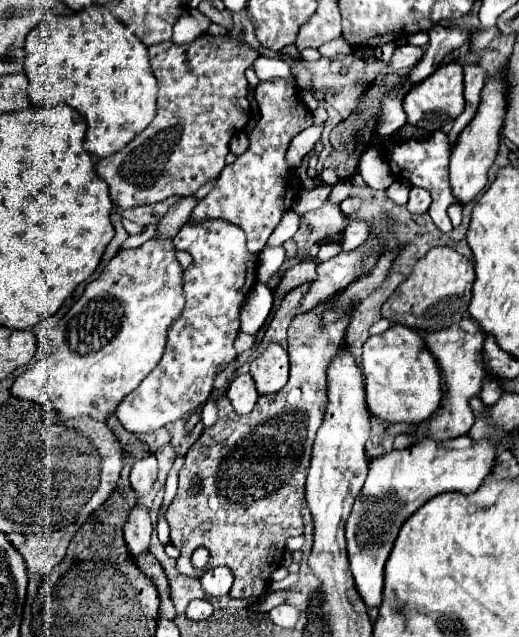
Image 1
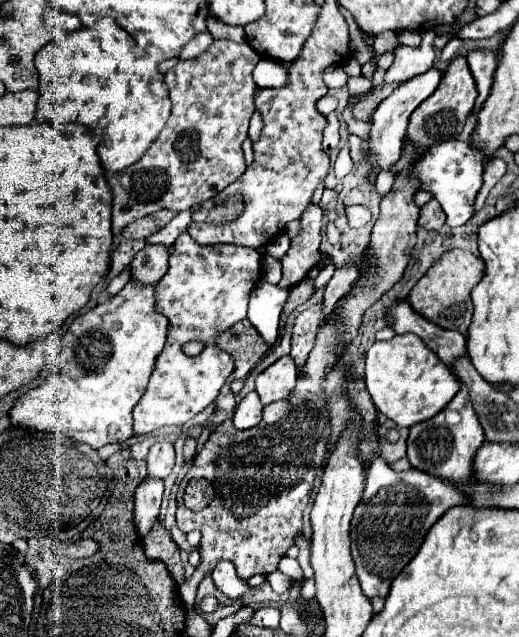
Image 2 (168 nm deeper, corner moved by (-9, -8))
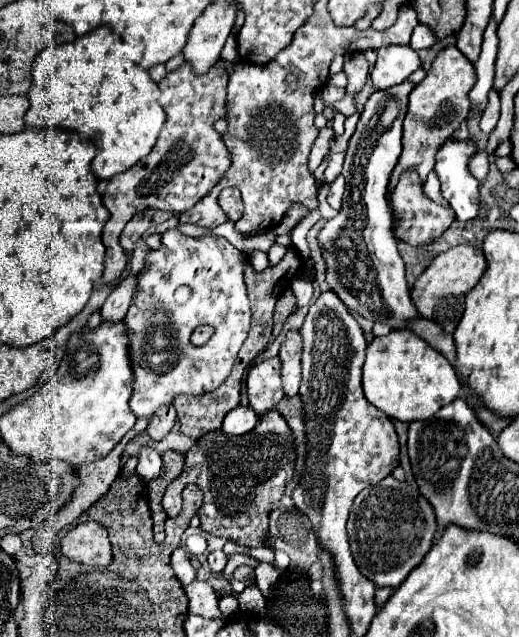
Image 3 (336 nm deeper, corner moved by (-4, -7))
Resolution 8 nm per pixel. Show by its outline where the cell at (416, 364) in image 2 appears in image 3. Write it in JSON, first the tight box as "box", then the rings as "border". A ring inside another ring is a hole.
{"box":[362,329,460,423],"border":[[[394,329],[368,345],[362,385],[366,399],[374,407],[392,419],[408,423],[430,419],[440,407],[452,403],[460,395],[460,381],[448,359],[408,329]]]}

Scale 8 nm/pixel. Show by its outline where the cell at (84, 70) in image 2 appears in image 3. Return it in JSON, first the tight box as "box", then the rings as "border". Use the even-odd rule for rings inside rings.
{"box":[26,27,166,179],"border":[[[100,27],[92,33],[86,33],[84,37],[76,37],[72,43],[56,45],[38,53],[32,63],[32,87],[28,91],[30,109],[26,111],[26,125],[34,129],[60,127],[88,135],[98,149],[90,165],[92,173],[98,179],[110,179],[112,175],[124,173],[128,167],[144,159],[152,151],[166,119],[164,109],[158,101],[158,85],[144,69],[124,57],[120,45],[120,37],[114,35],[112,29]]]}

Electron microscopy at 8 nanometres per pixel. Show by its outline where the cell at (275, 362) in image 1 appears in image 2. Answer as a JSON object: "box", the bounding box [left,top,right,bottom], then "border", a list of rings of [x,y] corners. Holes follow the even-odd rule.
{"box":[255,356,297,404],"border":[[[283,356],[257,376],[255,390],[263,404],[271,404],[277,400],[285,400],[293,392],[295,382],[297,382],[297,366],[293,358]]]}

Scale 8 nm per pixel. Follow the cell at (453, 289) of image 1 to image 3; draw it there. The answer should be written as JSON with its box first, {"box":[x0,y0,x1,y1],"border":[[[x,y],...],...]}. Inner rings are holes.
{"box":[410,245,486,333],"border":[[[458,245],[440,253],[428,265],[428,269],[416,279],[410,291],[412,303],[418,309],[420,317],[432,319],[446,333],[454,333],[456,323],[460,321],[462,311],[464,311],[464,295],[480,281],[484,271],[486,271],[486,257],[482,249],[476,249],[472,245]]]}

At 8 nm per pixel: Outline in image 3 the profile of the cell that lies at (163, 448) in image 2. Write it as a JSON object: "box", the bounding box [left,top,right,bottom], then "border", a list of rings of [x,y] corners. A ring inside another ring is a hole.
{"box":[146,405,176,441],"border":[[[164,405],[164,409],[160,409],[160,413],[156,413],[156,417],[150,417],[146,431],[154,441],[158,441],[172,429],[174,421],[176,421],[174,405]]]}

